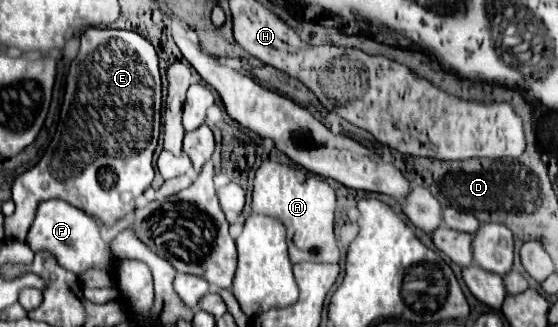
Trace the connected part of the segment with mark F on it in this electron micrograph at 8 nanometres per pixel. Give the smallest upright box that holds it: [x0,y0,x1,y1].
[26,199,112,273]

